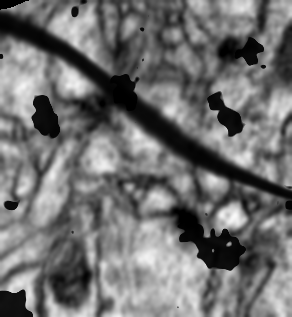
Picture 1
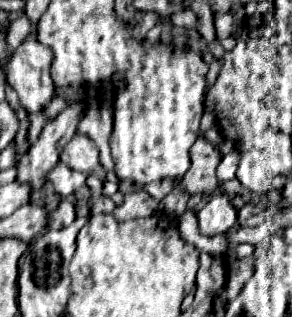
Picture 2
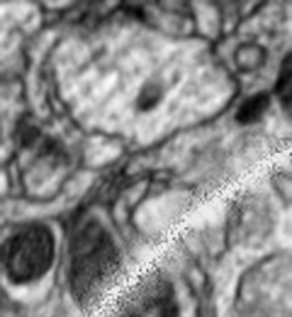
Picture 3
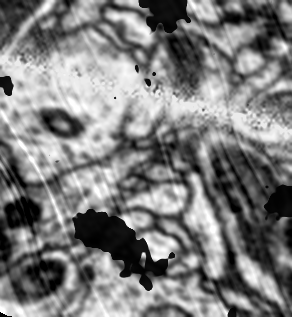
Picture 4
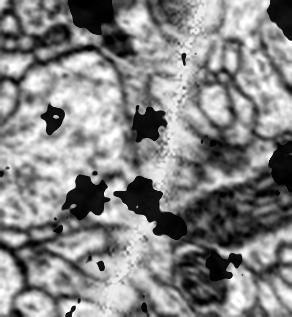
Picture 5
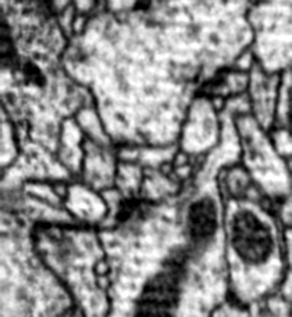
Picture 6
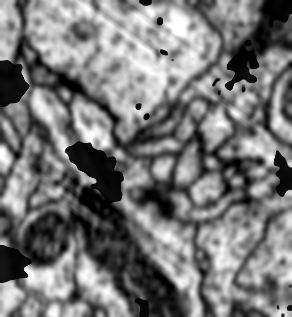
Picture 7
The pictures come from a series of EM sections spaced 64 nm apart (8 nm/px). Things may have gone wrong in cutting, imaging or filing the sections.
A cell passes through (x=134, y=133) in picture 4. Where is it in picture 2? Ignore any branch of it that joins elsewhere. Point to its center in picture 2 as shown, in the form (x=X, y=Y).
(x=81, y=155)

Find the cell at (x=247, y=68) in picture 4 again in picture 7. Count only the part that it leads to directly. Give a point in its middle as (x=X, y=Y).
(x=3, y=159)

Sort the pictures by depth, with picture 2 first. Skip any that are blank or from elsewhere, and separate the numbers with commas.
2, 1, 6, 7, 5, 3, 4

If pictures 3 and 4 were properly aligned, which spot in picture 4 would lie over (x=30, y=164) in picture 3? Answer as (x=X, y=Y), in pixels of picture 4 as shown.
(x=210, y=69)

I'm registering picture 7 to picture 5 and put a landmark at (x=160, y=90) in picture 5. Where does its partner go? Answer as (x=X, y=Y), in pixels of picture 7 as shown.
(x=211, y=119)

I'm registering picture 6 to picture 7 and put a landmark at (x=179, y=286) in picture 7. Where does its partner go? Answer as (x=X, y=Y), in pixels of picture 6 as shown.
(x=125, y=296)

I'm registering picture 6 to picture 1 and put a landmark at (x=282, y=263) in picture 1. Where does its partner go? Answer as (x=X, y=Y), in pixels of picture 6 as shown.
(x=32, y=255)

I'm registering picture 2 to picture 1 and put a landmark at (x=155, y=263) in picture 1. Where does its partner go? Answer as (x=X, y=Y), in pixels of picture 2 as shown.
(x=133, y=262)

